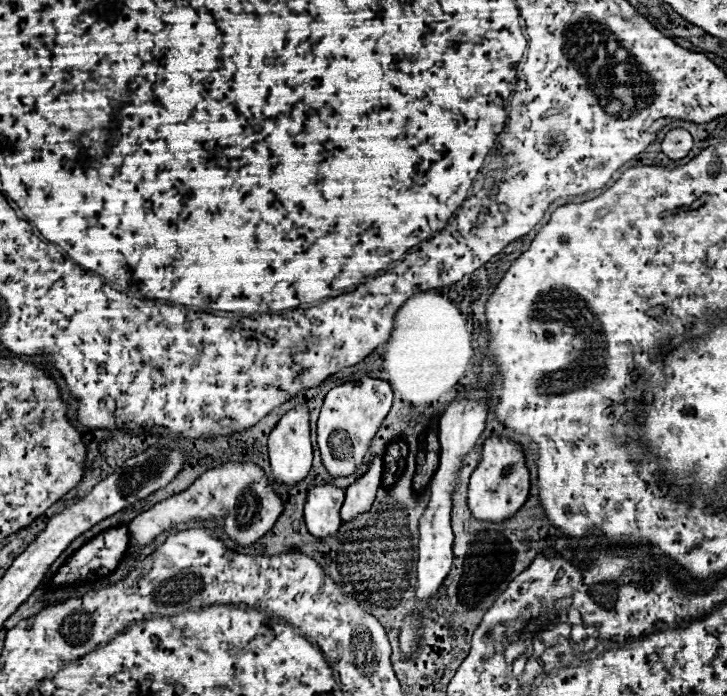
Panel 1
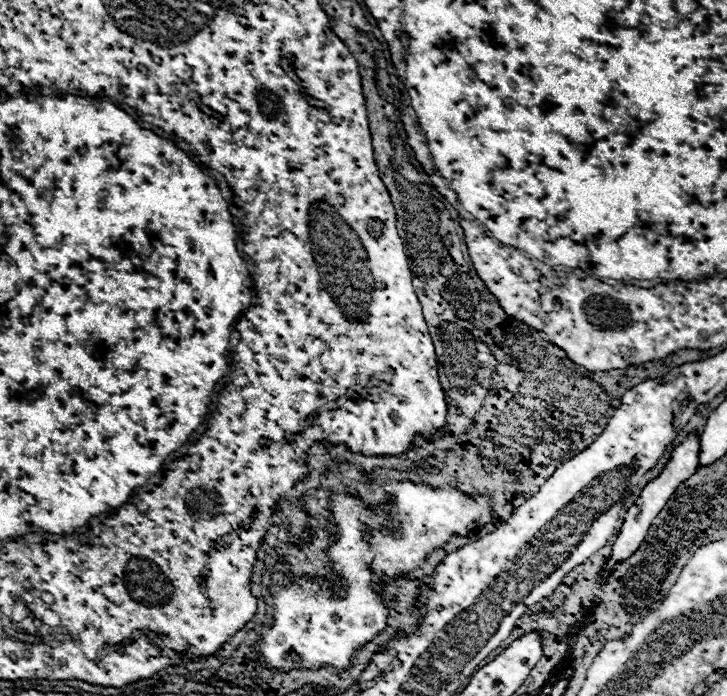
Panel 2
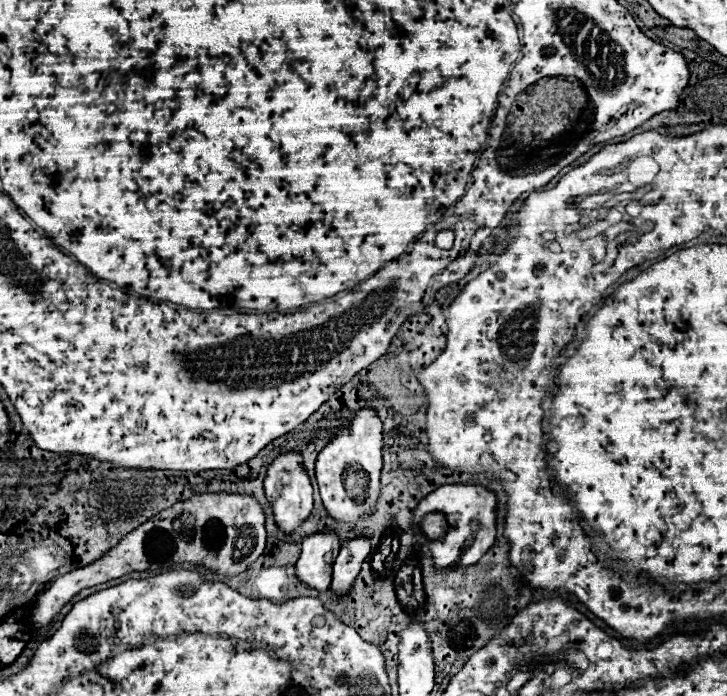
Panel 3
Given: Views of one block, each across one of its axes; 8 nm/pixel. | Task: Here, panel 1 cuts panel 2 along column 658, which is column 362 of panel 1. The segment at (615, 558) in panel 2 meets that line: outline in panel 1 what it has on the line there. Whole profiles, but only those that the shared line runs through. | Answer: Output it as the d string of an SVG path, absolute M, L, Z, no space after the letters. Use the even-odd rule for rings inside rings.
M374 456L368 464L366 474L362 474L356 482L352 482L346 488L346 502L340 510L342 520L352 520L370 508L370 504L376 498L376 490L380 488L382 472L382 456Z

